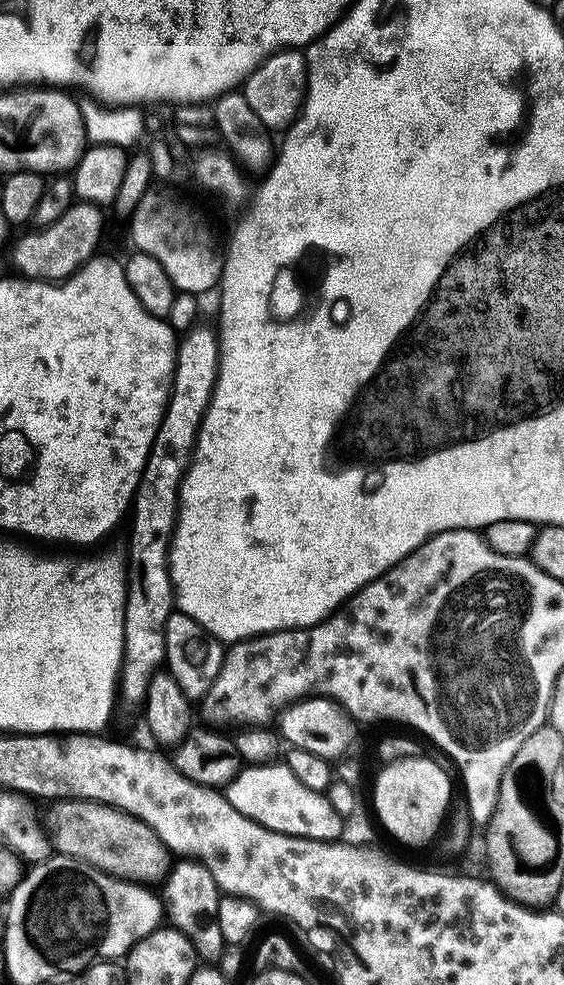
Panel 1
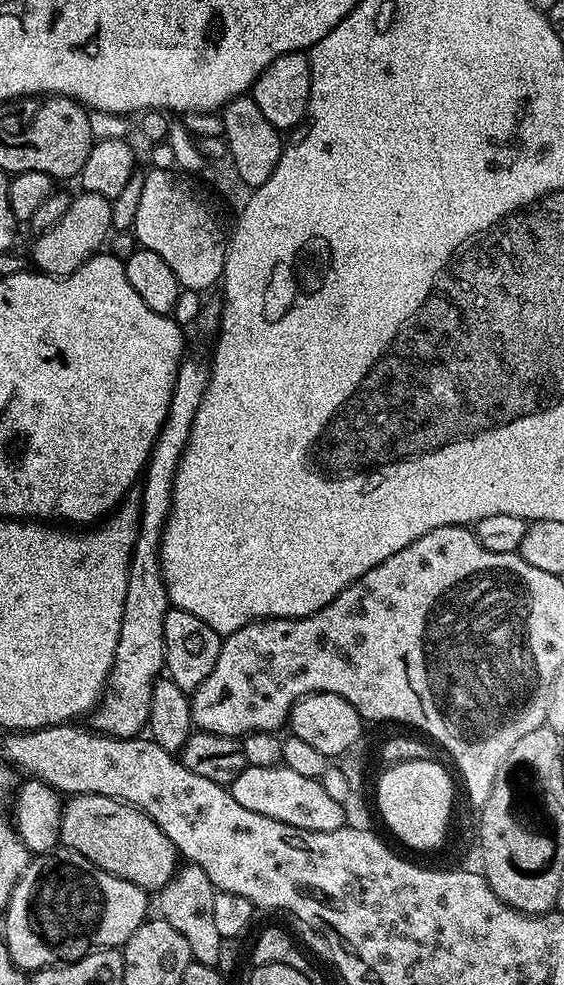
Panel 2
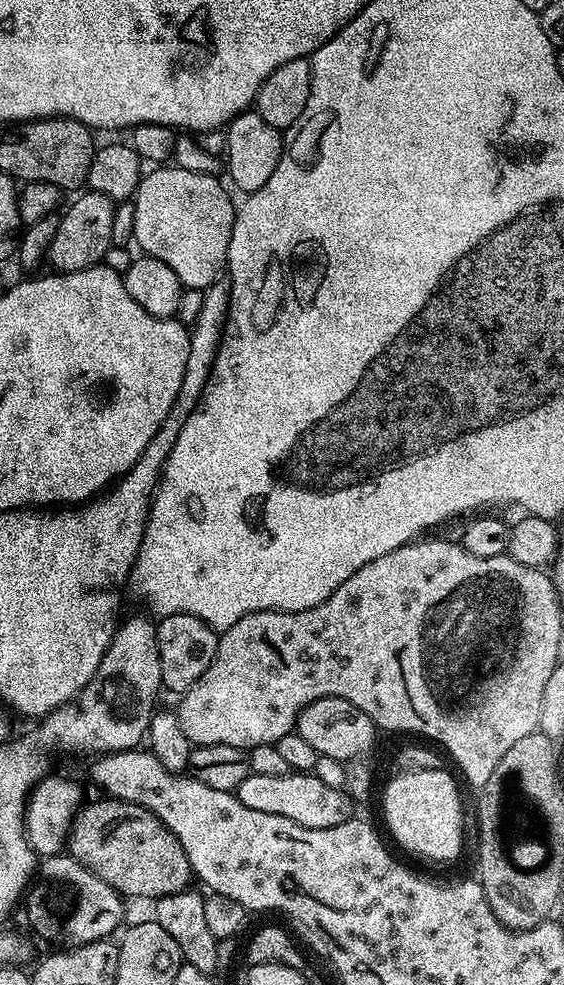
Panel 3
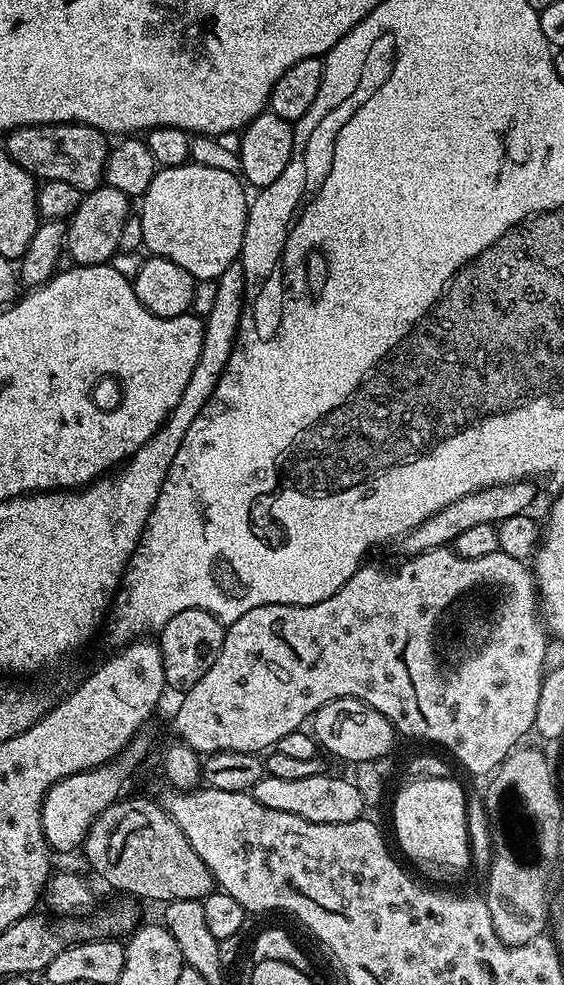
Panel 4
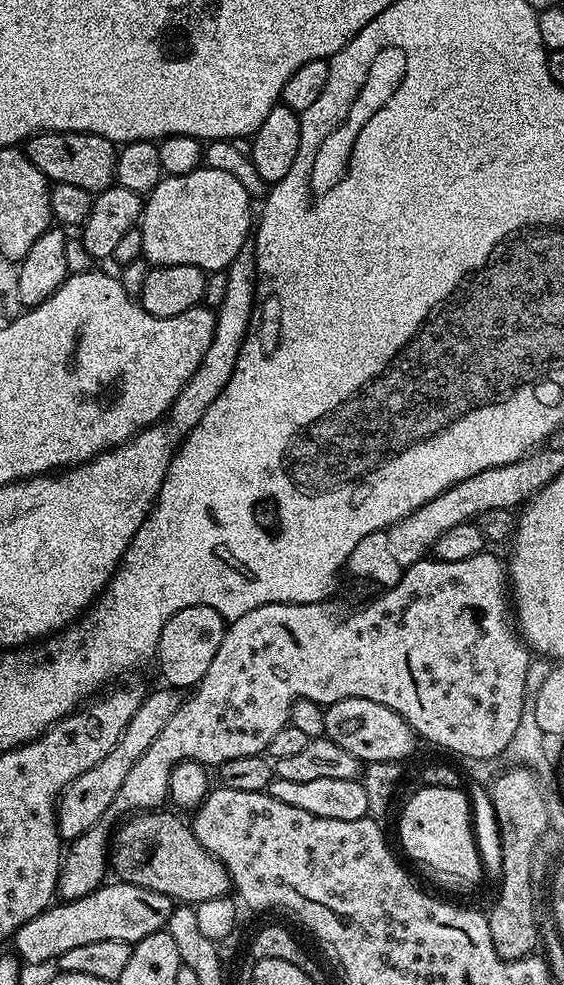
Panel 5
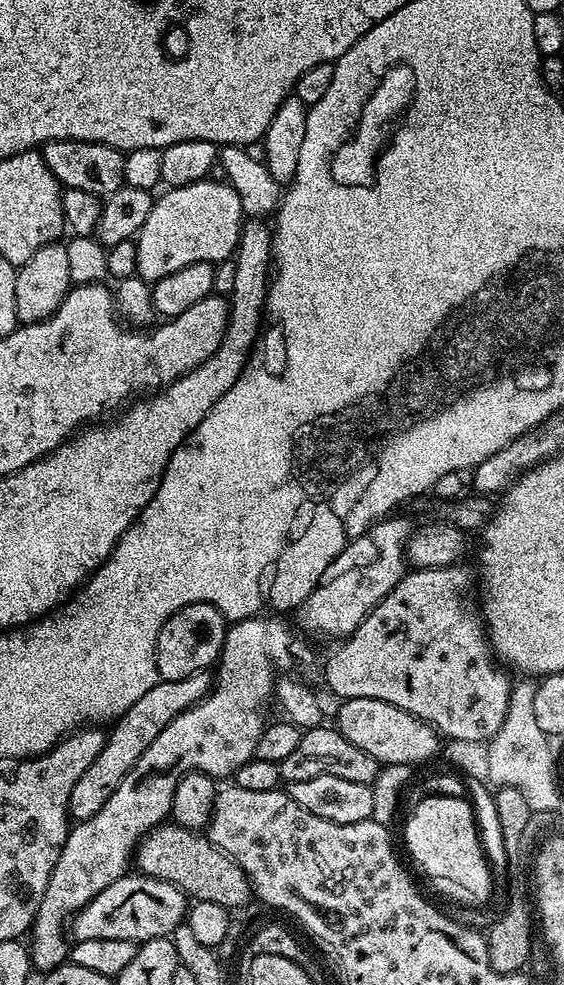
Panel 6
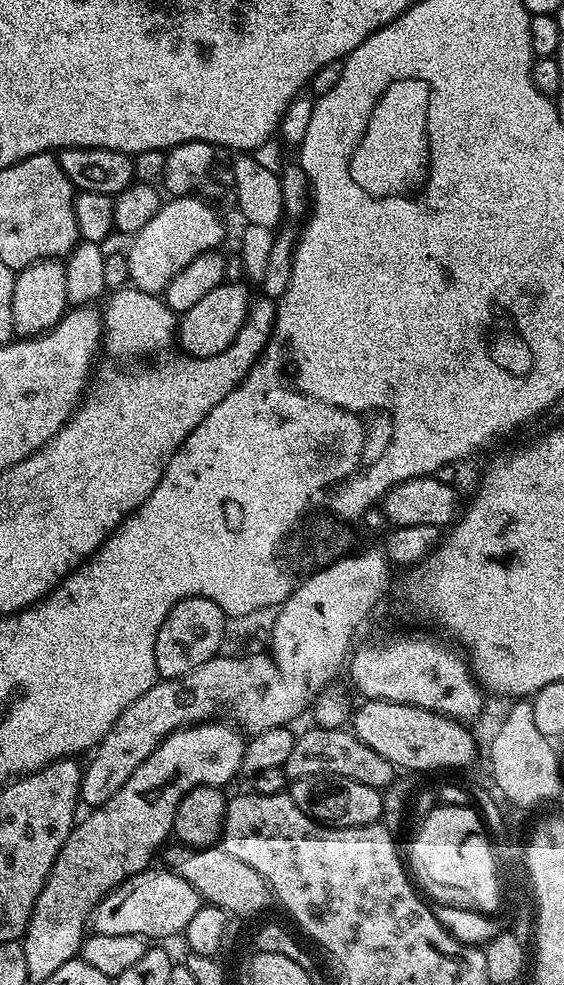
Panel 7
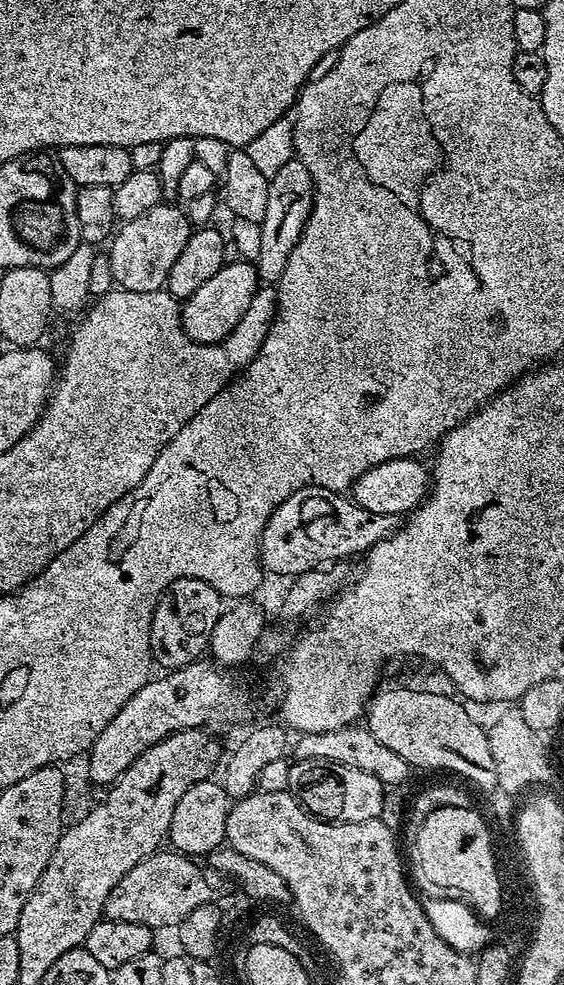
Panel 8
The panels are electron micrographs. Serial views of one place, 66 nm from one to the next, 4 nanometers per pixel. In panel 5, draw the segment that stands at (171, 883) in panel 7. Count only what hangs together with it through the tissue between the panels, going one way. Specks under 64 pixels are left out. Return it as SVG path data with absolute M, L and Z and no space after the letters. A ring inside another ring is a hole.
M105 882L88 896L53 903L30 918L30 922L16 931L15 951L19 959L28 965L55 961L66 954L66 950L74 950L74 946L86 946L86 942L126 942L134 945L150 934L165 931L173 909L174 901L161 892L127 882Z

